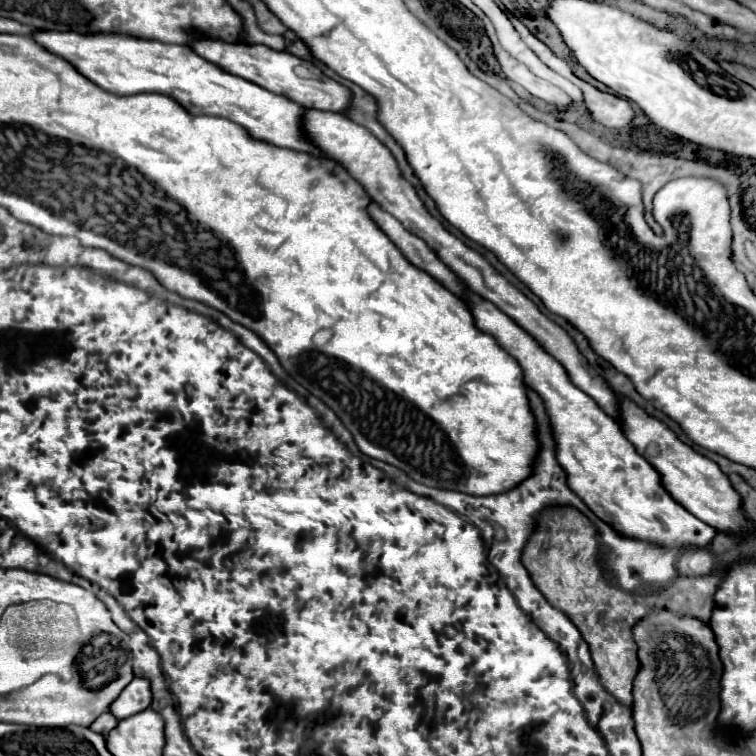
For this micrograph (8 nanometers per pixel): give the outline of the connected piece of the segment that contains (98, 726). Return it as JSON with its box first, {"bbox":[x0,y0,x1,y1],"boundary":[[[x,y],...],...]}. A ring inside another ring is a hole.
{"bbox":[89,712,117,736],"boundary":[[[105,712],[105,714],[101,714],[89,728],[91,728],[93,732],[105,736],[105,734],[109,734],[115,726],[117,726],[117,718],[115,718],[111,712]]]}

